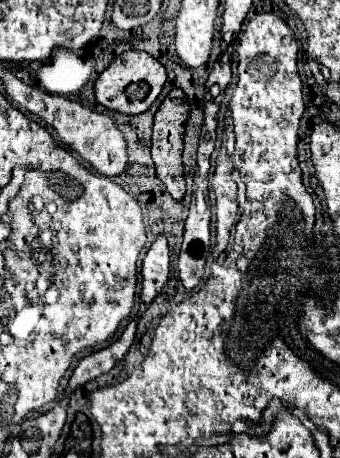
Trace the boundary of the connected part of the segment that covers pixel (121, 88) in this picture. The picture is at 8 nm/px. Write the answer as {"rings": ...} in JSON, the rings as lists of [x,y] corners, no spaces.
{"rings":[[[129,50],[125,54],[125,60],[115,58],[111,66],[97,78],[95,96],[99,104],[103,104],[109,110],[123,112],[123,114],[143,114],[157,100],[165,82],[167,82],[167,70],[159,60],[155,60],[147,52]]]}

